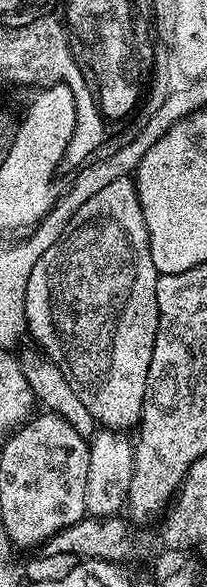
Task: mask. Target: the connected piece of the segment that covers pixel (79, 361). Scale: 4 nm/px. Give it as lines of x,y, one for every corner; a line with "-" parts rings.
121,177
96,191
72,215
66,231
32,267
26,292
26,327
47,357
64,371
64,379
76,391
84,407
92,411
99,426
130,431
142,420
144,387
148,383
148,363
158,330
156,283
159,274
152,263
148,227
140,207
138,192
130,177

